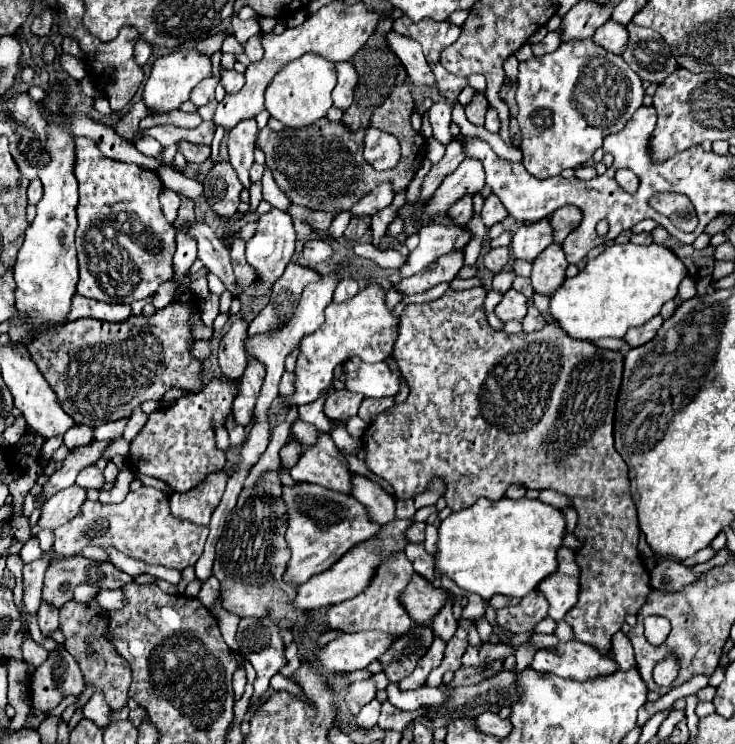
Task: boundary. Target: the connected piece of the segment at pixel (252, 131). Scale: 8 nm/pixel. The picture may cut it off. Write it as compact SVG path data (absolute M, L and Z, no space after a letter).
M244 119L228 135L230 163L238 175L246 175L246 181L248 181L248 169L254 163L256 133L258 133L256 119Z

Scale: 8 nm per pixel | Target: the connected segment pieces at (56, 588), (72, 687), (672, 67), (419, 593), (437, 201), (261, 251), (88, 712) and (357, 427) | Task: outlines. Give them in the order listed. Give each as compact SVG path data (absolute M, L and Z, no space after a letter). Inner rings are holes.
M70 557L50 563L44 579L42 603L50 603L60 609L72 601L72 593L78 585L92 583L102 589L118 589L130 583L130 575L112 567L110 563L98 563L86 557Z
M56 649L32 675L32 707L50 711L60 705L66 695L78 697L84 691L84 675L76 659L64 649Z
M634 23L628 25L628 33L630 41L622 57L640 75L642 81L662 83L662 79L666 79L678 69L674 53L670 51L662 35L654 33L648 27L638 27Z
M414 573L410 583L406 585L406 591L402 591L402 605L416 623L430 623L444 605L446 597L454 599L454 595L434 587L430 581Z
M466 159L458 165L456 171L446 175L438 191L422 209L422 215L426 215L428 219L432 219L434 215L444 215L458 199L462 199L464 195L474 195L482 191L482 187L484 187L482 165L472 159Z
M272 209L270 213L260 215L256 235L254 235L254 239L250 239L246 243L246 259L256 273L256 289L254 289L256 297L268 295L272 291L274 281L282 277L286 265L290 263L290 259L294 255L294 241L296 241L296 231L294 231L294 225L292 225L292 219L288 213L284 213L280 209Z
M96 691L90 701L82 707L82 713L86 719L94 721L98 727L106 727L110 725L110 715L112 715L112 709L108 707L102 691Z
M358 416L350 418L350 421L346 423L348 433L350 433L350 435L354 435L356 439L358 439L358 437L362 437L362 433L364 433L364 429L367 429L367 427L367 424L362 423L362 419L360 419Z

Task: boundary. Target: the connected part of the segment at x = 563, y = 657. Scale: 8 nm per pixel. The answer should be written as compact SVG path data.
M580 641L558 643L554 649L536 651L530 667L540 673L552 673L576 681L590 681L600 675L612 675L618 669L612 655L602 655L596 647Z

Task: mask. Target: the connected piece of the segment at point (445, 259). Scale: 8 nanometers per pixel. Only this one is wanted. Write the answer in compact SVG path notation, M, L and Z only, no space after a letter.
M452 251L448 255L442 255L440 259L436 259L434 263L430 263L426 269L422 269L418 275L404 279L400 285L396 285L400 291L404 291L406 295L414 295L414 293L424 293L428 289L432 289L434 285L442 283L442 281L452 281L458 271L464 267L464 251Z

